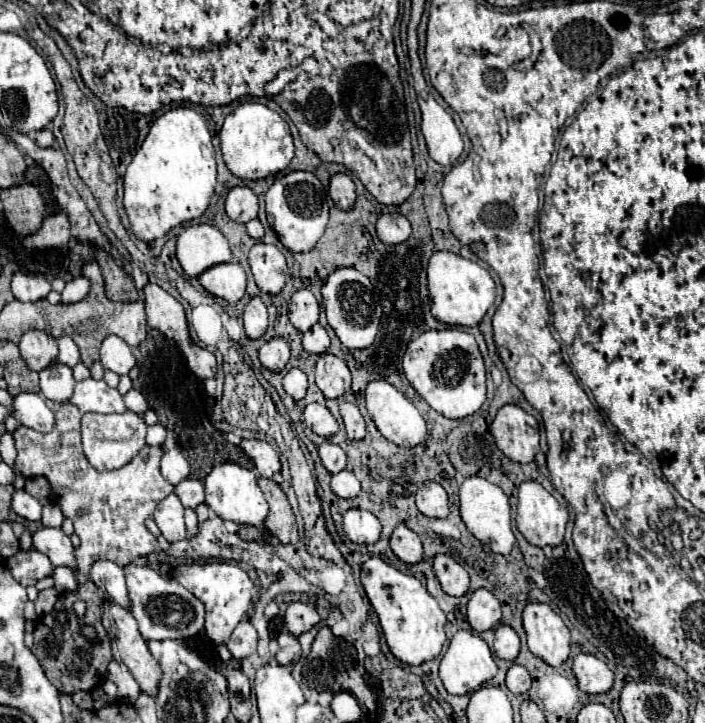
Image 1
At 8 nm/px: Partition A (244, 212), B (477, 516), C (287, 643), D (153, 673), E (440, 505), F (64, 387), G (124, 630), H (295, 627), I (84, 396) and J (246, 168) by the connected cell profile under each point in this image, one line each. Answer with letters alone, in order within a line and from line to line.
A
B
C
D G
E
F
H
I
J

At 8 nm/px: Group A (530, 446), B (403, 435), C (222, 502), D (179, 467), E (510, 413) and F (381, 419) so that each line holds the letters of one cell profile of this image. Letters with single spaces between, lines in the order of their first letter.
A E
B F
C
D

